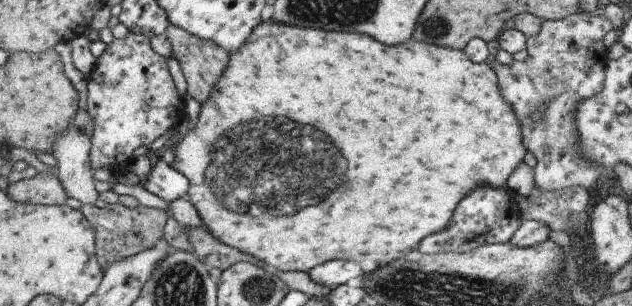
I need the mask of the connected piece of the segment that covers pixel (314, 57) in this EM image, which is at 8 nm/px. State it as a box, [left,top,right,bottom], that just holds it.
[172,17,526,273]

